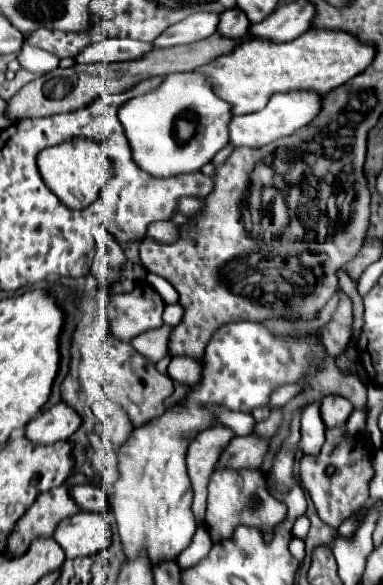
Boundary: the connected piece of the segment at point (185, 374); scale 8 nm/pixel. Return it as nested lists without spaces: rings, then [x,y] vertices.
[[[187,356],[171,358],[171,364],[169,364],[169,376],[185,386],[197,386],[203,376],[201,370],[203,366],[197,360],[187,358]]]

